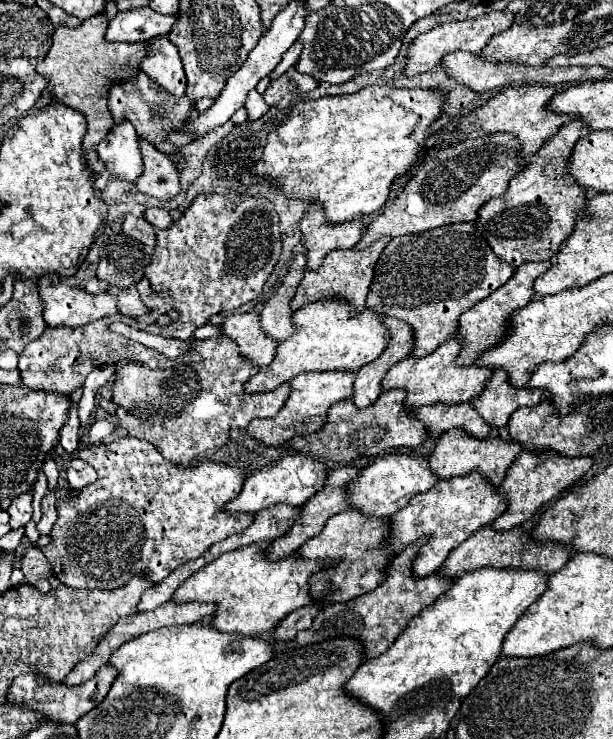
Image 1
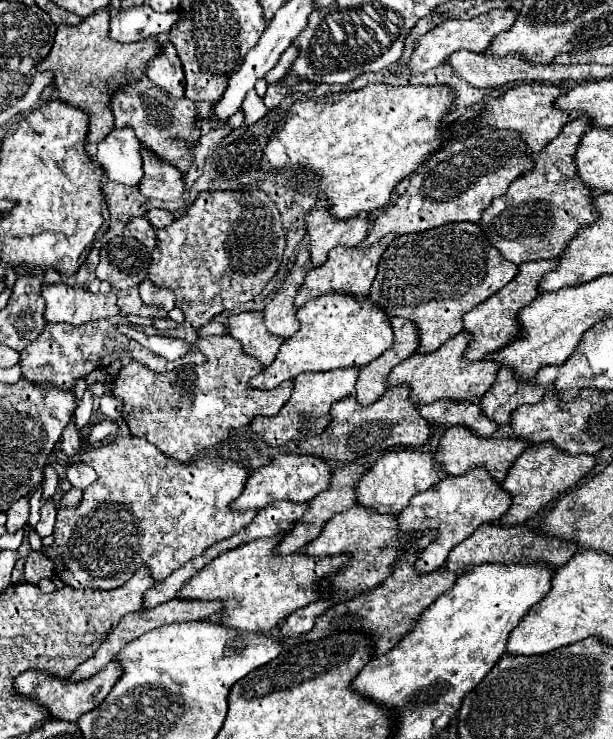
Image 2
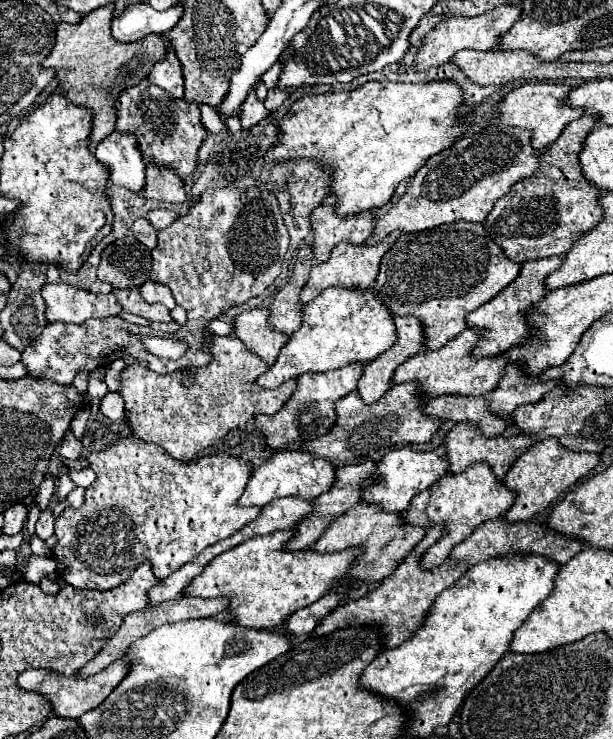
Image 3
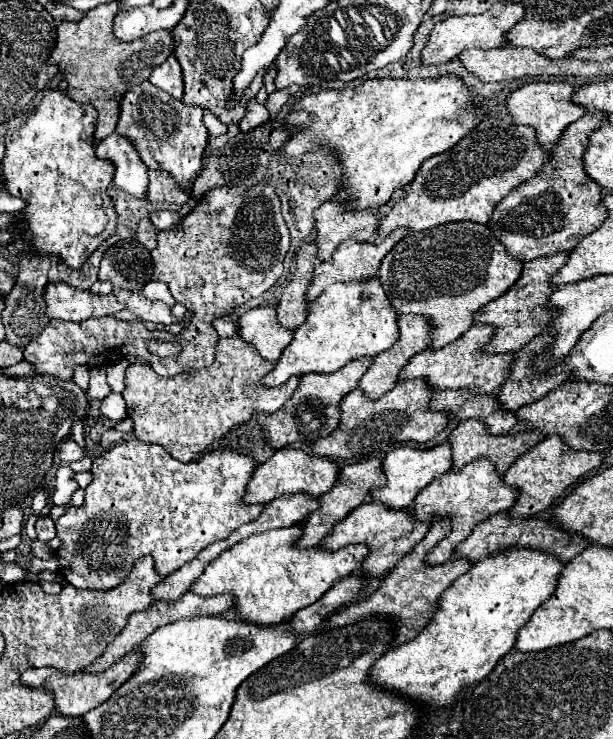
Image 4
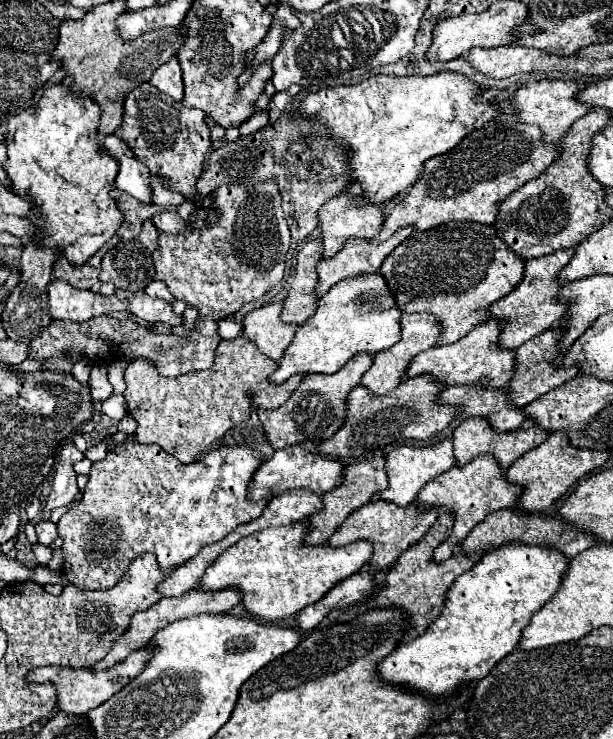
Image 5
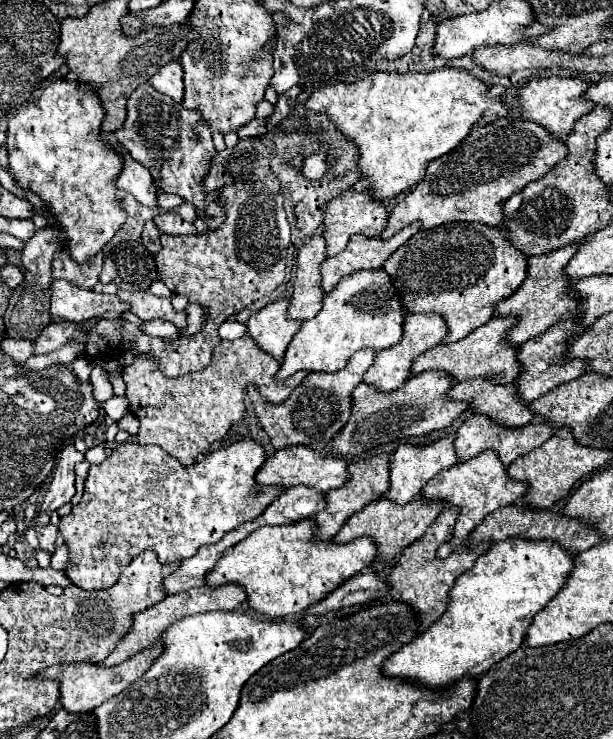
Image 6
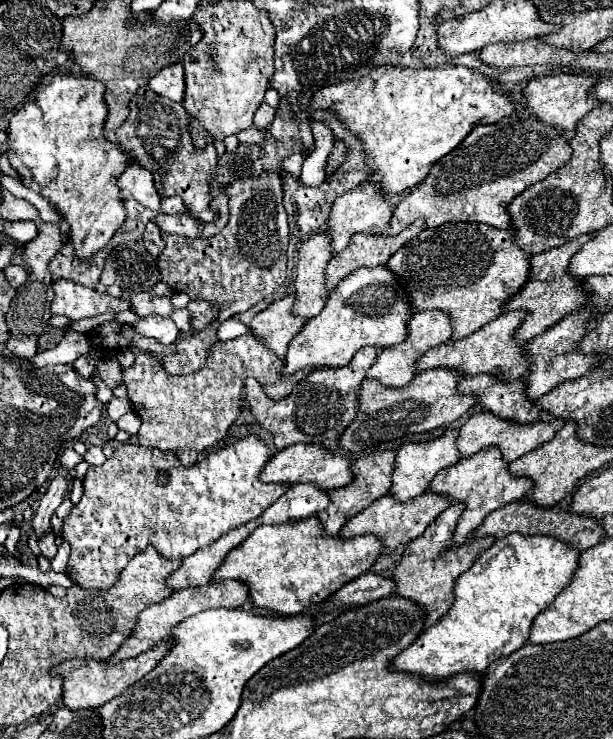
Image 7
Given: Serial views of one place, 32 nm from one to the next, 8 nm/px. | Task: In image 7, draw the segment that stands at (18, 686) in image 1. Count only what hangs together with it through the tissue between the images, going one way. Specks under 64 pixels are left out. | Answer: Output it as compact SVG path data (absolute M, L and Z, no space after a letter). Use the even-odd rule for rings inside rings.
M164 642L158 644L156 648L130 658L130 660L122 660L118 664L108 664L106 660L94 660L94 658L74 658L68 662L62 662L60 666L54 666L50 672L52 676L62 676L64 678L64 706L70 710L84 710L84 708L98 708L102 704L106 704L108 700L116 698L120 692L124 692L130 684L138 682L140 678L144 678L174 646L174 642Z

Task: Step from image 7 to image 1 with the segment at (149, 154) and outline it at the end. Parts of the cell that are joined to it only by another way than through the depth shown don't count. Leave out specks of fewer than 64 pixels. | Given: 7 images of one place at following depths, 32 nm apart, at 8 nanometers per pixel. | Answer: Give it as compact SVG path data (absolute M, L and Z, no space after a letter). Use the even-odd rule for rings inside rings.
M140 72L136 78L132 78L130 82L118 82L112 84L110 88L110 96L108 96L108 108L114 116L114 122L130 122L136 128L136 134L144 140L148 140L154 148L158 148L158 152L166 154L172 162L178 162L178 152L180 148L176 148L174 144L168 144L168 140L164 140L164 136L168 136L168 132L176 132L176 128L184 126L184 120L188 120L188 116L192 116L194 112L194 102L188 98L176 98L172 96L168 90L156 86L156 82L152 82L144 72Z

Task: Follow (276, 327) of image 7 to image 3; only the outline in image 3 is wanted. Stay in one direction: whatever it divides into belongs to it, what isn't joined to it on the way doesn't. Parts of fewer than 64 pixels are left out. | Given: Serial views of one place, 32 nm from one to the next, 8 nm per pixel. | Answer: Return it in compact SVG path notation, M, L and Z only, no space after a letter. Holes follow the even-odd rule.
M268 308L242 312L234 320L234 336L238 336L254 354L258 354L268 364L276 362L282 346L290 340L290 336L276 332L268 324Z

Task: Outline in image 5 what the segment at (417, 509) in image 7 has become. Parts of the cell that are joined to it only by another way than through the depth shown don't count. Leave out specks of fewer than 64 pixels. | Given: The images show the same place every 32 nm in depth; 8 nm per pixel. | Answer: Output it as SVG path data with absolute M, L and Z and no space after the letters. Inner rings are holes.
M372 500L370 504L352 512L340 524L340 528L328 540L328 544L330 546L346 546L356 540L370 540L374 544L374 556L370 558L368 564L372 566L374 572L378 572L386 566L392 566L404 550L408 550L412 544L416 544L428 532L428 528L434 524L436 516L438 516L438 510L422 510L416 502L400 508L400 506L388 504L384 500Z

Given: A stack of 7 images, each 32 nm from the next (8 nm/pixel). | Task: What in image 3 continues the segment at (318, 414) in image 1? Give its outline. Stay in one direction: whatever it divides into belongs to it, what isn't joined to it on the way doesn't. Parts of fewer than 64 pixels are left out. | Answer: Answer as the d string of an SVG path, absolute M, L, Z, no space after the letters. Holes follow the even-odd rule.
M348 364L348 368L340 368L332 372L300 376L294 394L276 414L256 416L256 426L262 430L266 444L270 448L284 448L296 440L306 442L306 440L314 440L328 434L336 422L336 410L334 410L336 400L356 390L356 384L364 372L364 366L366 364Z

